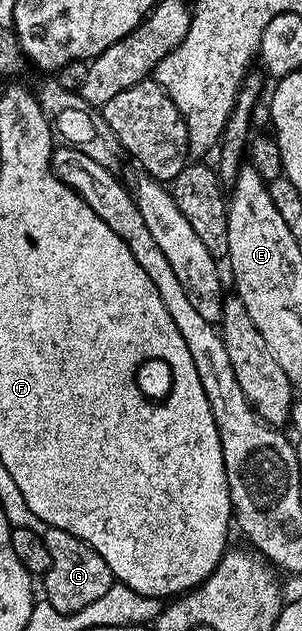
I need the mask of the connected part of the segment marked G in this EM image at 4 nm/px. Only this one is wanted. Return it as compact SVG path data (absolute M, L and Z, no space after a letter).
M48 527L43 540L45 545L49 545L51 558L51 568L45 577L47 583L45 599L53 605L53 609L72 615L85 609L87 605L93 605L93 601L101 601L101 597L109 593L113 576L109 565L105 565L101 553L97 553L85 541L73 537L73 533L56 527Z

